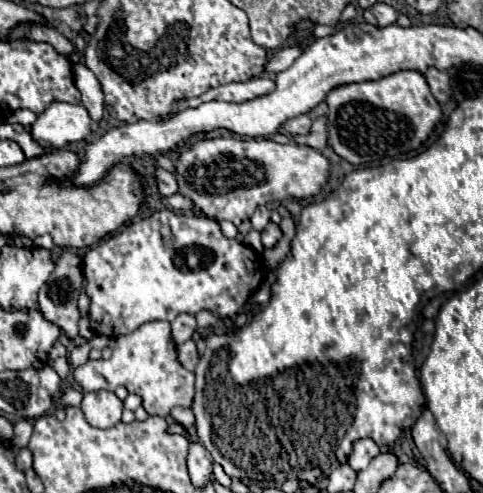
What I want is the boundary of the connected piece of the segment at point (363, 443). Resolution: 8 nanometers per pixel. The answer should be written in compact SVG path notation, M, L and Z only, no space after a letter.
M359 440L355 442L355 448L349 456L349 466L359 472L369 466L369 462L379 454L379 446L373 440Z

